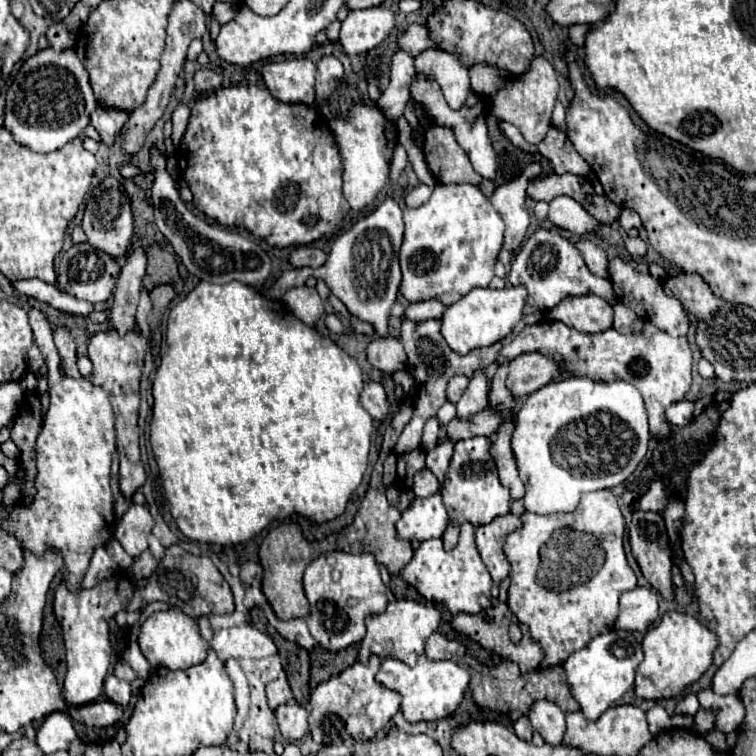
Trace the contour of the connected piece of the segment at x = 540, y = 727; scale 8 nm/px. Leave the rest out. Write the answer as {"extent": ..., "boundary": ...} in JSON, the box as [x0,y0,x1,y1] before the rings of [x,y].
{"extent":[528,700,566,746],"boundary":[[[538,700],[532,704],[530,714],[528,714],[532,728],[540,732],[546,744],[550,746],[560,746],[564,732],[566,732],[566,722],[564,722],[564,712],[548,700]]]}

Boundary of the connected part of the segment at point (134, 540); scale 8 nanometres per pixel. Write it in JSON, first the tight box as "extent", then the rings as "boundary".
{"extent":[114,504,154,556],"boundary":[[[130,504],[130,508],[124,512],[124,516],[116,524],[114,538],[122,544],[122,548],[130,556],[140,556],[148,548],[146,536],[152,532],[154,520],[146,506]]]}

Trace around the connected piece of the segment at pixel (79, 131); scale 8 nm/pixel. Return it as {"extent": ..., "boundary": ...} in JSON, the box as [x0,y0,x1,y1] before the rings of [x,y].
{"extent":[4,48,98,152],"boundary":[[[44,48],[30,56],[14,76],[6,92],[4,128],[8,128],[16,142],[32,148],[34,152],[52,152],[66,142],[84,134],[90,124],[90,114],[98,108],[98,100],[90,88],[88,72],[74,48],[54,52]]]}

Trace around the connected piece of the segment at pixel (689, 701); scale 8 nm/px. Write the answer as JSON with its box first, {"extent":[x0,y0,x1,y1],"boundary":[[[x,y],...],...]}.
{"extent":[674,694,700,716],"boundary":[[[688,694],[686,698],[682,698],[676,708],[674,708],[674,714],[688,714],[688,716],[694,716],[698,712],[700,704],[698,704],[698,698],[696,694]]]}

